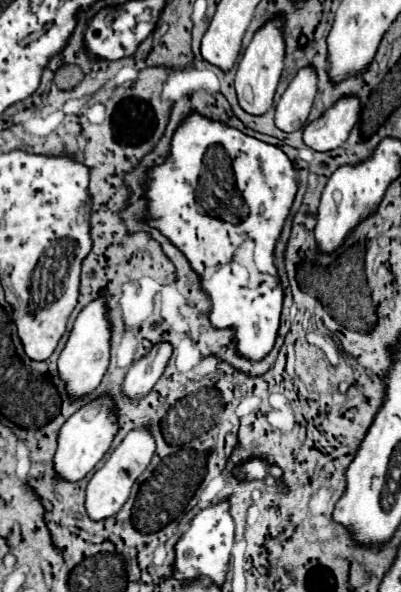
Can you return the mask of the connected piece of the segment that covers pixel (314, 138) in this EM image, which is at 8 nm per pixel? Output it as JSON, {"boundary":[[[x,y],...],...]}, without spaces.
{"boundary":[[[356,95],[340,97],[316,121],[304,127],[304,143],[314,151],[340,147],[360,117],[360,99]]]}

